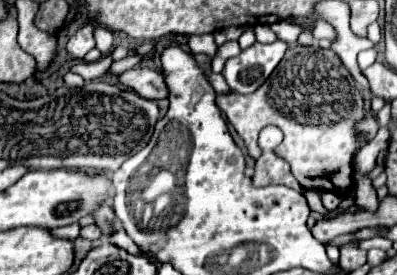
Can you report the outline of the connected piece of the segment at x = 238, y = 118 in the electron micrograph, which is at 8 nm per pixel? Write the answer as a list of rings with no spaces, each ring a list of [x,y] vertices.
[[[300,44],[290,46],[282,62],[256,92],[250,96],[236,92],[226,96],[220,94],[216,102],[244,140],[246,150],[254,160],[260,156],[260,130],[274,124],[284,132],[284,142],[274,152],[290,164],[292,174],[302,188],[336,190],[336,178],[332,178],[332,174],[344,170],[346,176],[338,176],[338,192],[342,192],[344,186],[350,190],[352,152],[358,146],[354,122],[364,114],[364,100],[354,78],[332,50]]]

